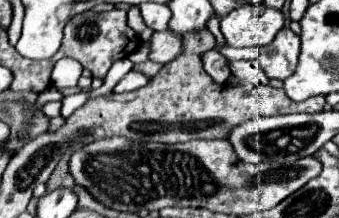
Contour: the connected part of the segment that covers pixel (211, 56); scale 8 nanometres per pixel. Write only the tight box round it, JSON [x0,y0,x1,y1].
[202,49,231,84]

